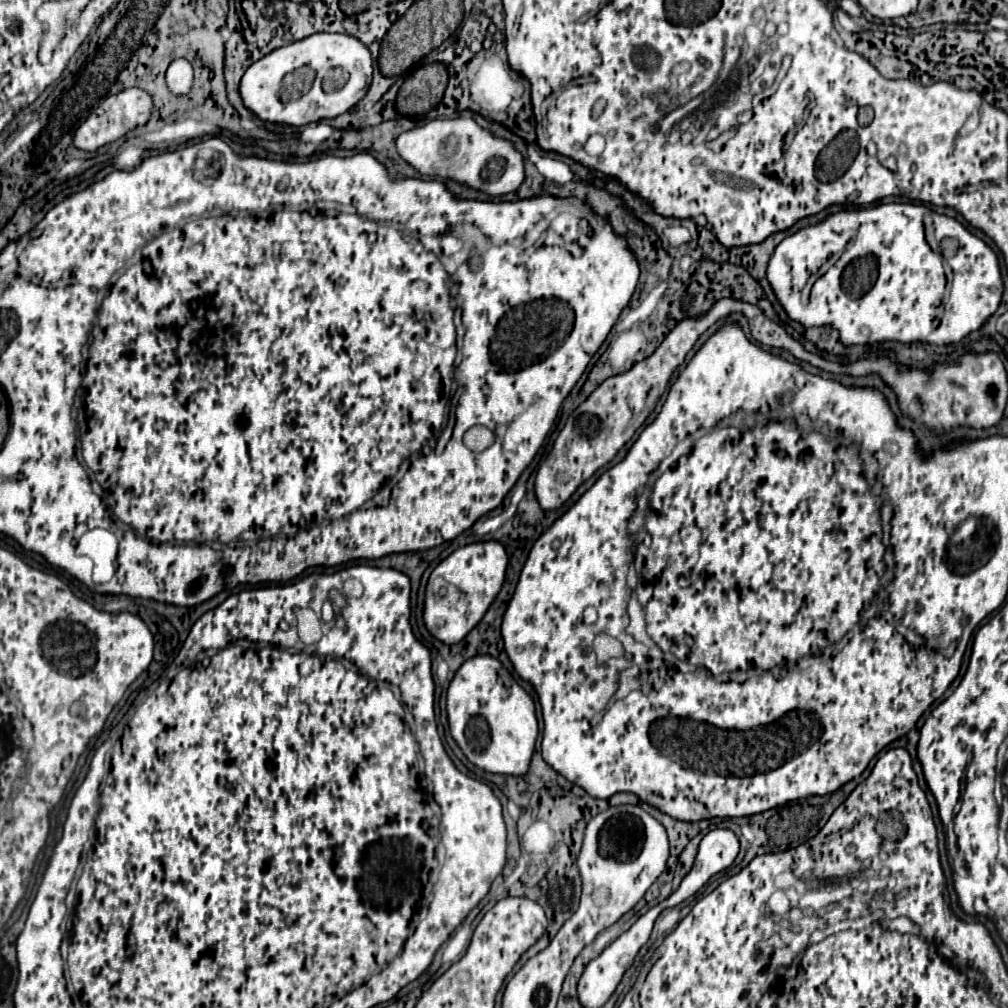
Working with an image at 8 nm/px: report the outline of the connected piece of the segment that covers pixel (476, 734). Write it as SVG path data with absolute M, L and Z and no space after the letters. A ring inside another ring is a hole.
M476 655L464 661L450 681L446 711L454 741L476 767L502 775L524 775L528 771L538 737L536 707L498 659Z

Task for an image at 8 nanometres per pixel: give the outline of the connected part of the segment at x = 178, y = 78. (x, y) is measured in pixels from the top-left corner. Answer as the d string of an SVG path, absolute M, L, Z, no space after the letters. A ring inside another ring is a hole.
M176 59L172 61L168 73L166 73L168 87L174 95L184 95L192 87L192 67L186 59Z

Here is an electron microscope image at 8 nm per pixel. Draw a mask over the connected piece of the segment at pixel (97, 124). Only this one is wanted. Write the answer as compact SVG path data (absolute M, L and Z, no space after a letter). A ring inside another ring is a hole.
M130 87L130 89L124 89L124 91L116 93L116 95L110 95L76 129L72 145L78 147L78 149L84 149L84 151L94 151L94 149L102 147L106 143L116 141L118 137L122 137L130 129L134 129L138 125L144 125L148 121L148 117L150 117L150 111L152 111L152 99L150 99L150 95L146 91L142 91L138 87Z

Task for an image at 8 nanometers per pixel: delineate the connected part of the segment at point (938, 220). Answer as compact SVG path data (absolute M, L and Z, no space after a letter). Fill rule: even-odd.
M880 203L852 211L842 209L780 241L768 263L768 281L788 317L804 327L836 327L844 345L876 341L926 341L932 345L948 345L980 329L982 323L994 315L1002 299L1004 287L996 253L956 219L932 213L936 239L942 241L952 237L960 243L956 255L942 261L924 239L922 215L924 205L916 203Z

